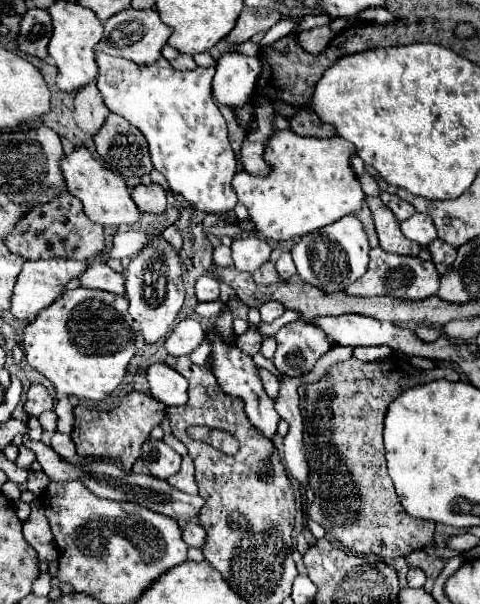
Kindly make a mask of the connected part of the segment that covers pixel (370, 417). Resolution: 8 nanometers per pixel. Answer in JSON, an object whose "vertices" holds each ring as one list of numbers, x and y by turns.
{"vertices":[[395,353,395,355,389,355,389,359,383,359,379,363,361,363,359,359,355,359,355,363,335,363,331,365,329,373,325,377,321,377,317,383,301,383,299,385,299,399,301,399,301,413,303,413,303,421,305,421,305,445,307,445,307,461,309,461,309,483,311,483,311,489,315,493,315,501,311,503,309,507,309,519,313,519,315,523,319,523,325,531,327,531,327,537,339,541,345,549,349,551,355,551,355,553,365,553,365,555,379,555,379,557,385,557,385,559,395,559,395,557,405,557,409,553,413,553,415,549,423,549,427,545,433,543,433,533,435,533,435,523,433,521,425,521,425,519,415,519,411,517,399,503,397,499,397,493,393,489,393,483,389,479,389,473,387,473,387,465,385,465,385,449,383,449,383,419,385,419,385,413,387,413,387,407,391,401,397,399,397,395,403,391,403,387,415,387,415,385,421,385,421,383,429,383,433,379,451,379,451,381,457,381,459,375,457,371,449,369,449,367,435,367,431,371,421,371,421,369,415,369,407,359,405,355,401,353]]}

